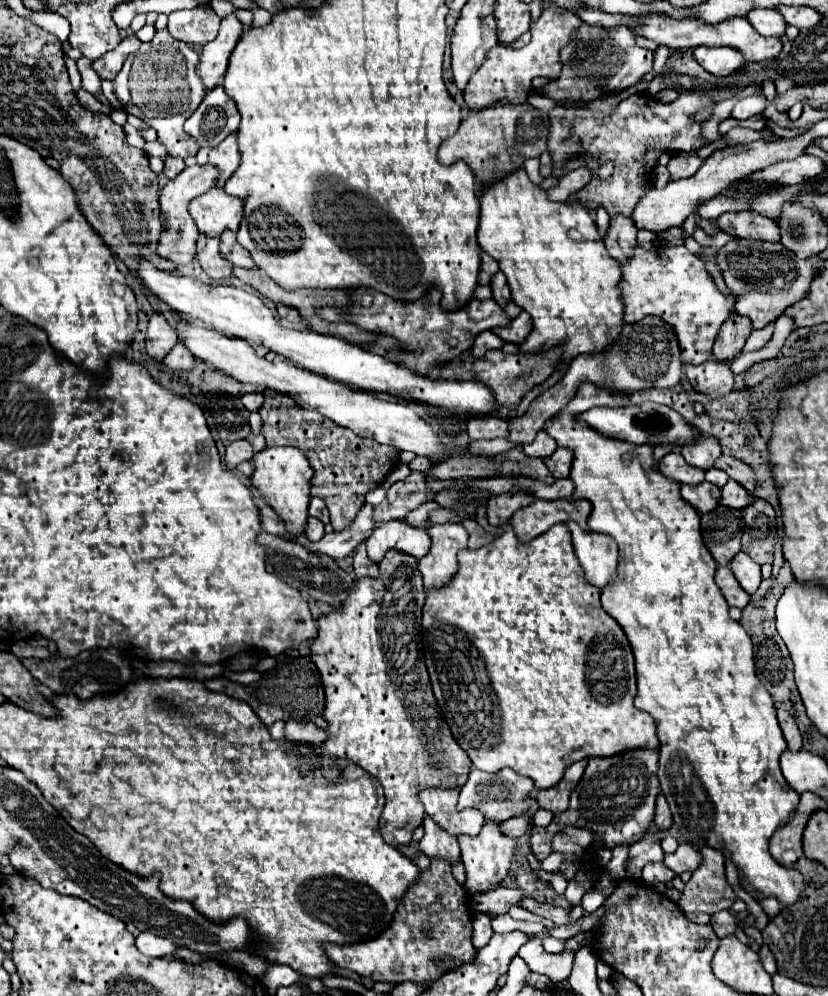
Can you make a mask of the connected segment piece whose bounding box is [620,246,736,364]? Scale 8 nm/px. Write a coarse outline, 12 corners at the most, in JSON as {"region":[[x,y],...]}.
{"region":[[636,246],[624,322],[658,316],[682,364],[712,358],[732,312],[686,246]]}

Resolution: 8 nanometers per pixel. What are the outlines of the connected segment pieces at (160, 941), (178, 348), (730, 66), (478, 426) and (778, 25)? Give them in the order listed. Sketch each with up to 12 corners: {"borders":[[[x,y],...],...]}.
{"borders":[[[142,932],[136,948],[148,956],[168,956],[178,946]],[[180,342],[166,354],[172,370],[190,370],[194,356]],[[726,46],[694,48],[694,59],[714,76],[746,66],[740,50]],[[498,416],[470,418],[472,440],[508,436],[508,422]],[[752,8],[746,18],[762,36],[782,36],[778,10]]]}

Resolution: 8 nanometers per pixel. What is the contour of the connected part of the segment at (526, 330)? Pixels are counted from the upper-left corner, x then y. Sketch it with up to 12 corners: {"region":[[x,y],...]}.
{"region":[[520,312],[510,326],[494,328],[504,342],[520,344],[532,330],[532,318]]}

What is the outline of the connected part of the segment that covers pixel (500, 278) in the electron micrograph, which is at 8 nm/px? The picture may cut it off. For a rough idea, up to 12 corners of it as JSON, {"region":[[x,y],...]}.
{"region":[[502,272],[492,276],[494,300],[504,308],[510,302],[510,286]]}

